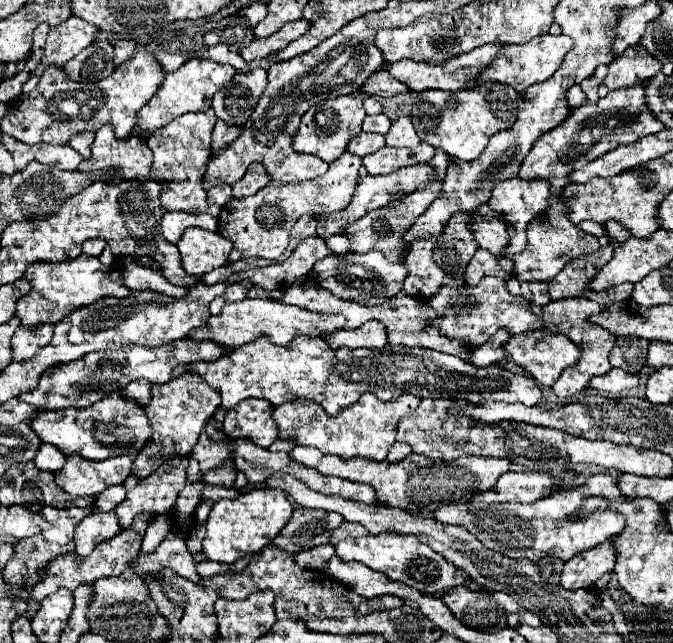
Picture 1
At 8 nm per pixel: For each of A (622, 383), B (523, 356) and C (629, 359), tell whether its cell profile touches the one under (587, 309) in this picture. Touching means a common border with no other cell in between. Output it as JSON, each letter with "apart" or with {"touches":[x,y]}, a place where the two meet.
{"A":{"touches":[598,375]},"B":{"touches":[572,343]},"C":{"touches":[610,352]}}

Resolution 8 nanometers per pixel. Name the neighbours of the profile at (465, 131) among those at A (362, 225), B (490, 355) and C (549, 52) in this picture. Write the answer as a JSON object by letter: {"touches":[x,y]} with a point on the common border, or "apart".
{"A":{"touches":[444,151]},"B":"apart","C":{"touches":[494,81]}}

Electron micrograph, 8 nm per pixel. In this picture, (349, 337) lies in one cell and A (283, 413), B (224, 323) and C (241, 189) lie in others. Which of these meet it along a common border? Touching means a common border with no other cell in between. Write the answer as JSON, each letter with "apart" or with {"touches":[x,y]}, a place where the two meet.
{"A":"apart","B":{"touches":[334,332]},"C":"apart"}

